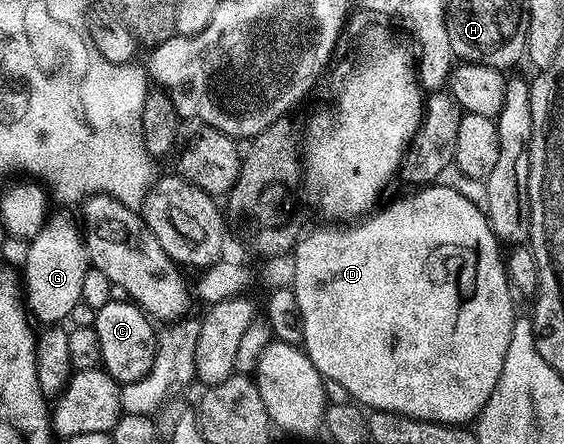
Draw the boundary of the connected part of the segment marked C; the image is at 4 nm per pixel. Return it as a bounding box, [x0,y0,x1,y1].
[95,300,158,384]

